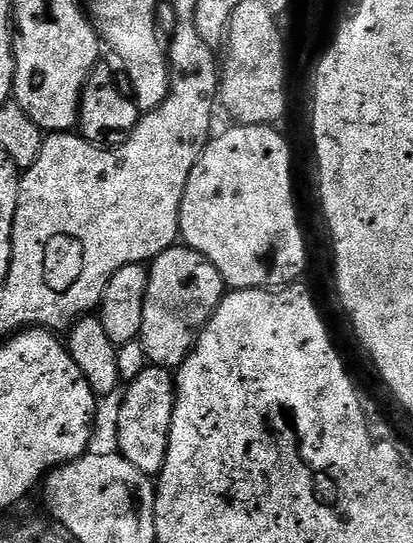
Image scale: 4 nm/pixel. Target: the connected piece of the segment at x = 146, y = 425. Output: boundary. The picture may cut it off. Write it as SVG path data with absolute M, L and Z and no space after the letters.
M147 365L143 373L139 373L139 377L128 380L124 391L121 408L117 411L116 450L143 474L150 477L160 476L167 461L171 417L177 400L177 380L174 372L167 367Z

